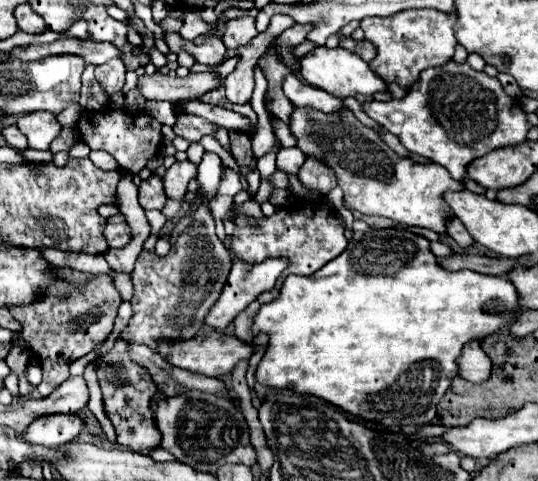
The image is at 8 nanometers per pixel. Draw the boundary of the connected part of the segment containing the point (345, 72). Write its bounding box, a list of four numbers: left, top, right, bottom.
[301,48,387,98]

